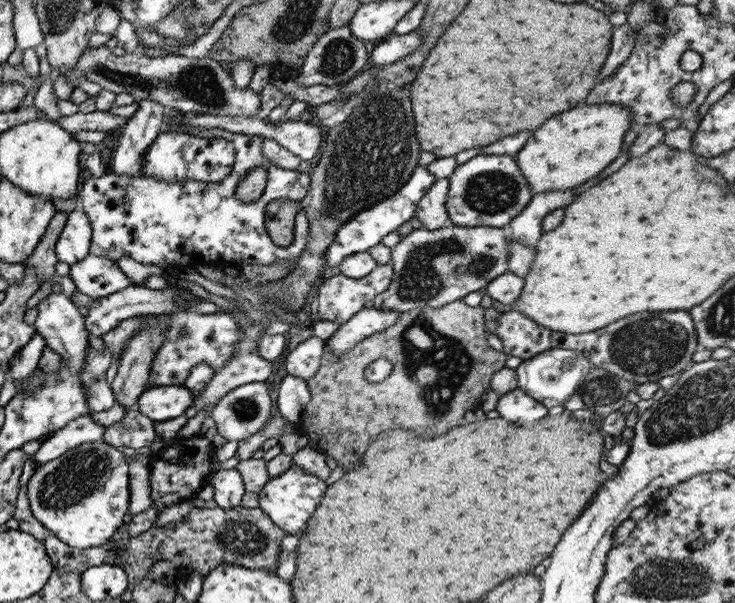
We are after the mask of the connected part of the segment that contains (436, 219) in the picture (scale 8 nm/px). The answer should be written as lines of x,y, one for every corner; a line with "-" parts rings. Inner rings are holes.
447,178
438,179
420,199
413,217
424,225
424,229
440,230
453,226
446,209
448,188
450,188
450,181

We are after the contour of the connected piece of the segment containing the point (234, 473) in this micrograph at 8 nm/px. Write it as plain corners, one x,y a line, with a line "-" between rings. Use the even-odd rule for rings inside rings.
237,468
220,469
212,474
208,484
214,489
214,502
220,508
238,507
245,494
244,479

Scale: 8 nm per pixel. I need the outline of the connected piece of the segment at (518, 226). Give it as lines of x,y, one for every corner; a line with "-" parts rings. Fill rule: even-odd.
580,185
567,189
554,189
538,193
531,198
531,201
519,212
509,224
512,228
514,241
520,241
522,245
537,245
542,234
542,222
544,218
558,208
565,208
578,198

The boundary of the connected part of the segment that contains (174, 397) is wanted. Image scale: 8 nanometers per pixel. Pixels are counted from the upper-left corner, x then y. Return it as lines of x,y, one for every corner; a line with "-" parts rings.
183,385
152,386
138,398
139,412
153,422
165,422
185,415
194,396

